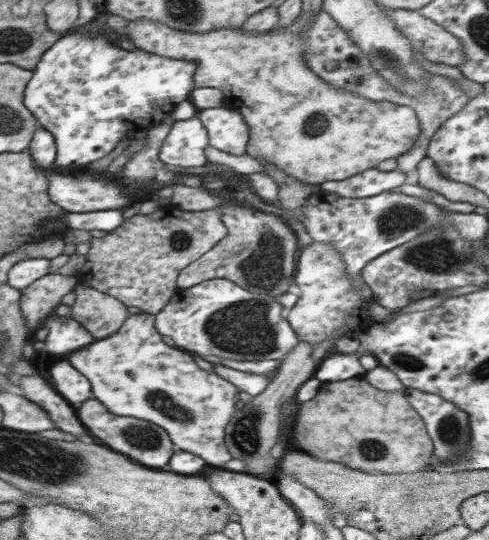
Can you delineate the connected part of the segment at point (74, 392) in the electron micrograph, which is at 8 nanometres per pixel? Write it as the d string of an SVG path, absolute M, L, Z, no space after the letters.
M58 361L51 369L51 379L55 389L71 403L83 403L95 397L95 393L91 391L91 380L81 371L73 369L69 361Z

